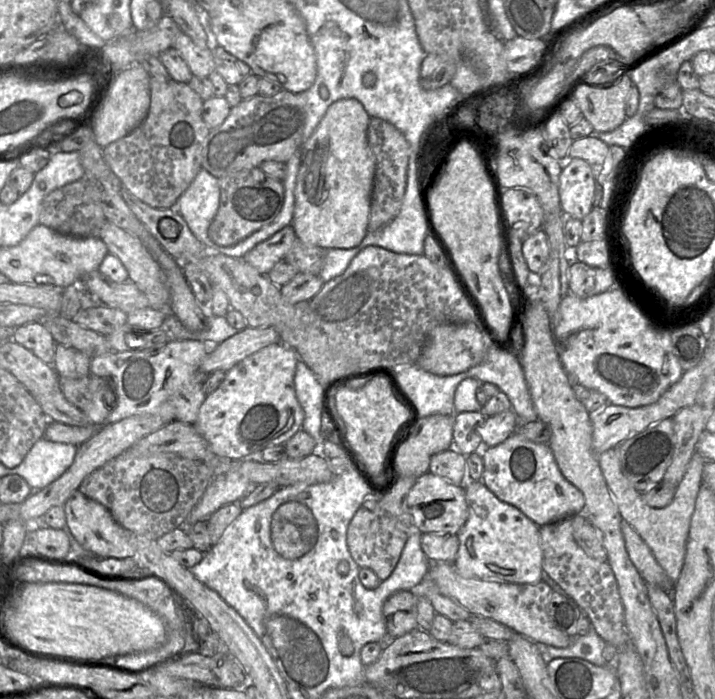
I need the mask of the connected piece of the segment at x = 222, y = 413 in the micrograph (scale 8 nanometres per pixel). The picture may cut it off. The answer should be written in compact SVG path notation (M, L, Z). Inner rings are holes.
M282 342L263 347L247 356L229 371L224 381L201 405L195 429L208 442L216 457L239 460L264 448L284 444L302 429L304 411L297 400L294 375L299 360L296 351Z

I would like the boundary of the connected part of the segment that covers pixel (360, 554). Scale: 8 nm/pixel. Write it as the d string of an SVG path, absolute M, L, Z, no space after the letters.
M379 503L373 511L363 506L357 510L348 526L347 546L356 564L373 570L382 582L394 571L408 536L408 528L387 513Z

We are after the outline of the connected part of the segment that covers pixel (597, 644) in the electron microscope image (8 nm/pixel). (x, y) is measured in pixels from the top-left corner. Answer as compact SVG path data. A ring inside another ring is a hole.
M592 624L586 635L572 638L572 644L566 648L557 648L543 643L536 644L546 663L557 658L580 658L596 666L607 665L617 676L619 650L609 662L606 662L602 657L602 651L607 643L597 634Z

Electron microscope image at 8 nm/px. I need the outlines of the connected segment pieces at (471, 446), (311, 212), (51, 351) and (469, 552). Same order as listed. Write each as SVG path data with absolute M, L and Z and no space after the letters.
M482 411L455 413L453 447L465 456L480 452L483 448L480 428L487 417L490 416L485 416Z
M354 98L340 99L330 105L310 138L301 144L301 159L294 190L291 226L303 243L324 249L350 249L360 245L368 232L376 159L368 144L370 116Z
M31 322L16 327L11 335L14 342L31 351L48 365L53 365L56 343L41 322Z
M466 480L464 484L459 486L465 489L468 518L457 533L459 549L453 563L457 572L464 578L512 584L534 584L543 581L540 527L516 507L499 500L482 481Z

